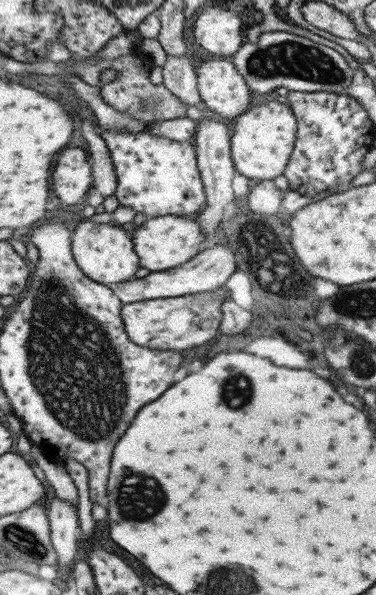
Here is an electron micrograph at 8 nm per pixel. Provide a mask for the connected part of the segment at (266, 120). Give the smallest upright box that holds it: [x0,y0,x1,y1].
[231,101,300,180]

